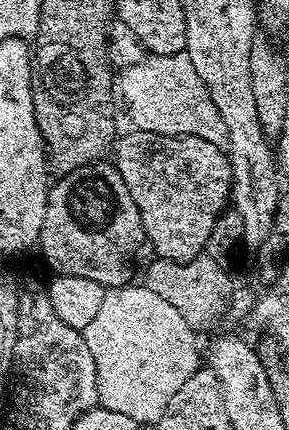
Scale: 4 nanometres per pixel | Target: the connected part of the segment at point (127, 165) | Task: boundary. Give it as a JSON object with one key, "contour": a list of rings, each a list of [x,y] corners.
{"contour":[[[130,132],[116,142],[115,164],[139,207],[146,242],[158,258],[195,260],[206,252],[211,231],[231,201],[233,168],[226,150],[203,138]]]}

